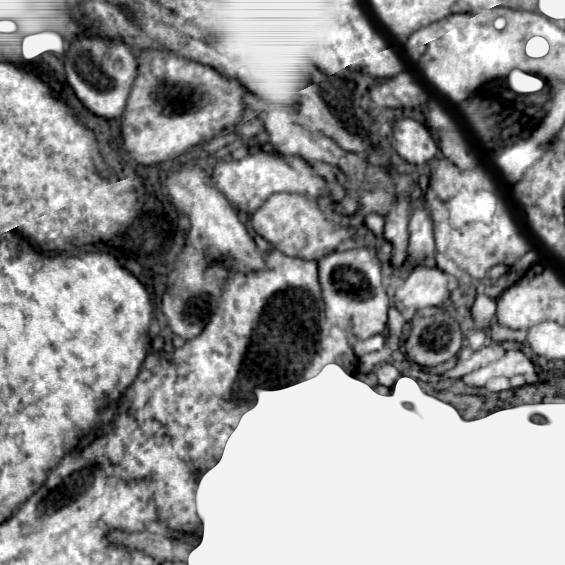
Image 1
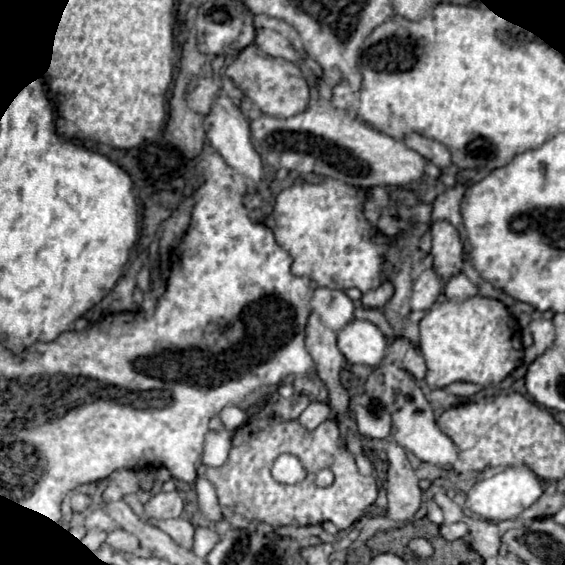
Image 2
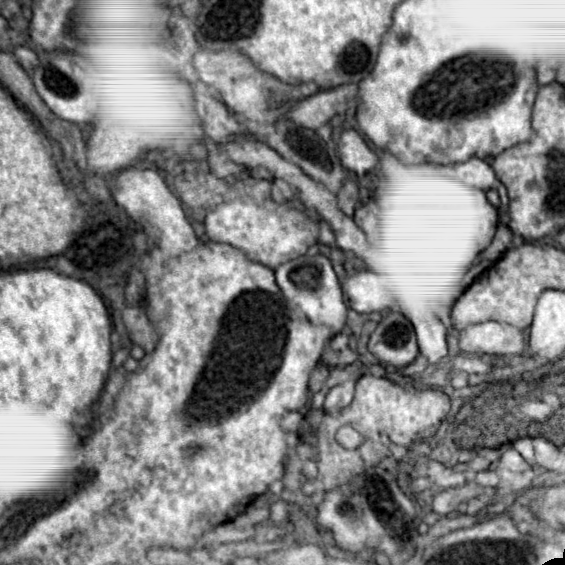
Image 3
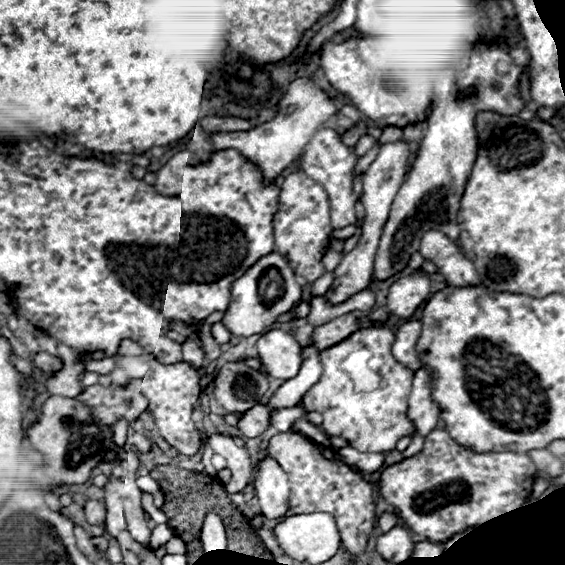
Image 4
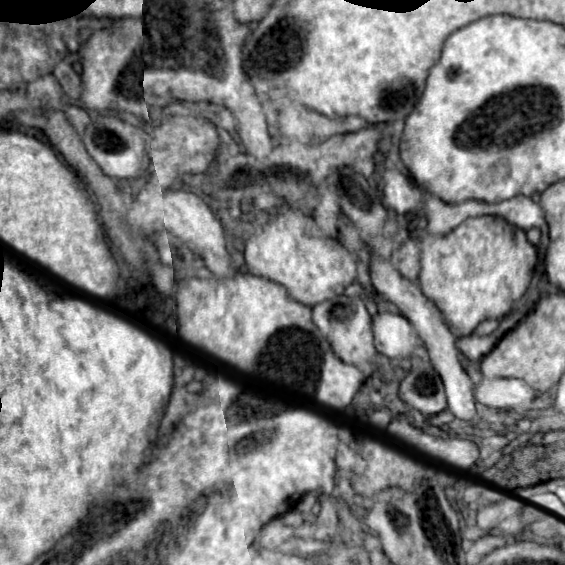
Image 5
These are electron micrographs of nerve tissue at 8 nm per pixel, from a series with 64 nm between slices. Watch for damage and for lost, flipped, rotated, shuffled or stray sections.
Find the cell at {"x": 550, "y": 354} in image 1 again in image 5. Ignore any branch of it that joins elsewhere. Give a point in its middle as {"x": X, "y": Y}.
{"x": 502, "y": 394}

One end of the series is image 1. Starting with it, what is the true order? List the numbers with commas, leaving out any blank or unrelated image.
1, 4, 3, 5, 2

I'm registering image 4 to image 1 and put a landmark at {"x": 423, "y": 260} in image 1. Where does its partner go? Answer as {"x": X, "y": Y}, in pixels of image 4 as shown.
{"x": 304, "y": 346}

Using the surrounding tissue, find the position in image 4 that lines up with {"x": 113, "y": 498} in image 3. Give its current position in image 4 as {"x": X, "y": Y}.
{"x": 3, "y": 196}

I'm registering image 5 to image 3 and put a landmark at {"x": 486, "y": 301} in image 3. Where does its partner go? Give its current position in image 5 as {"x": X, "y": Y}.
{"x": 514, "y": 359}

